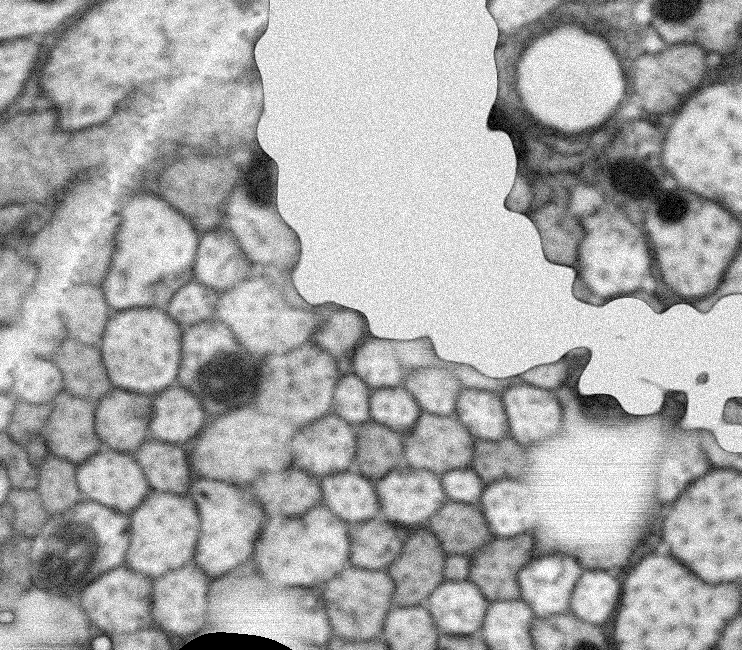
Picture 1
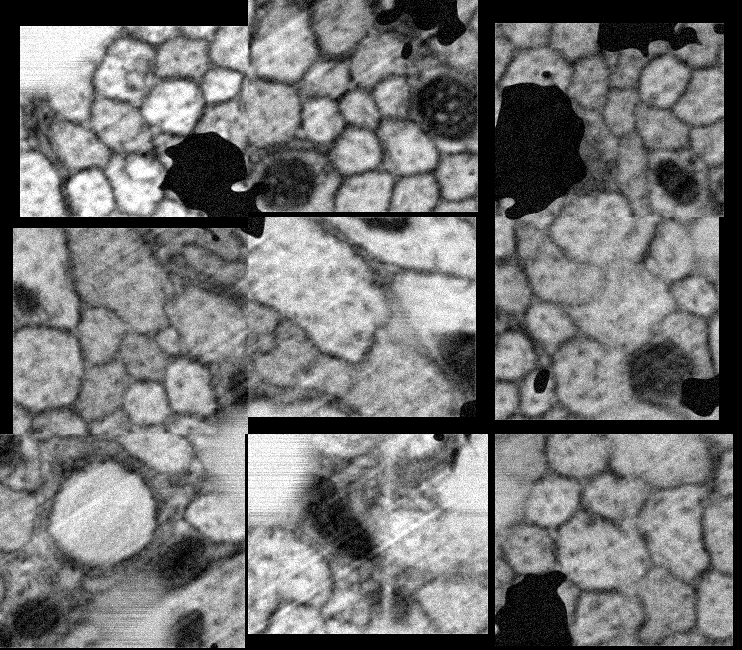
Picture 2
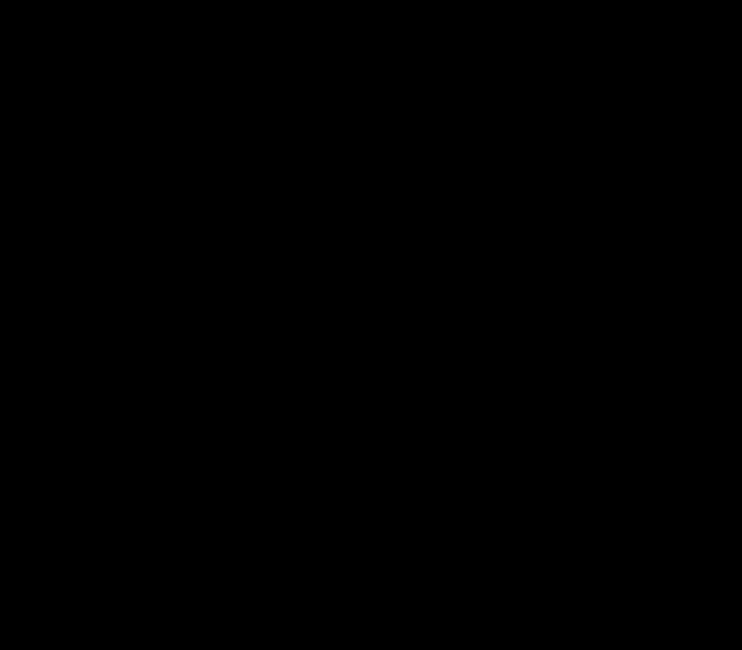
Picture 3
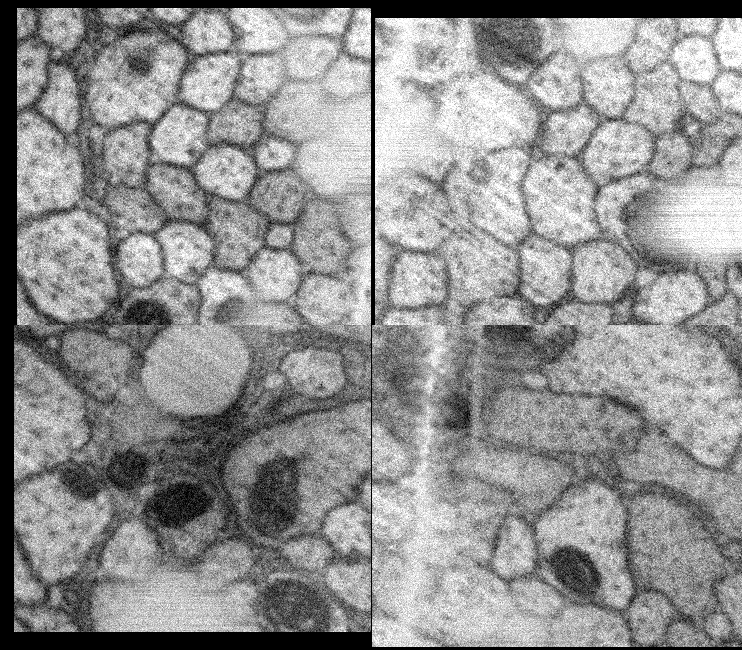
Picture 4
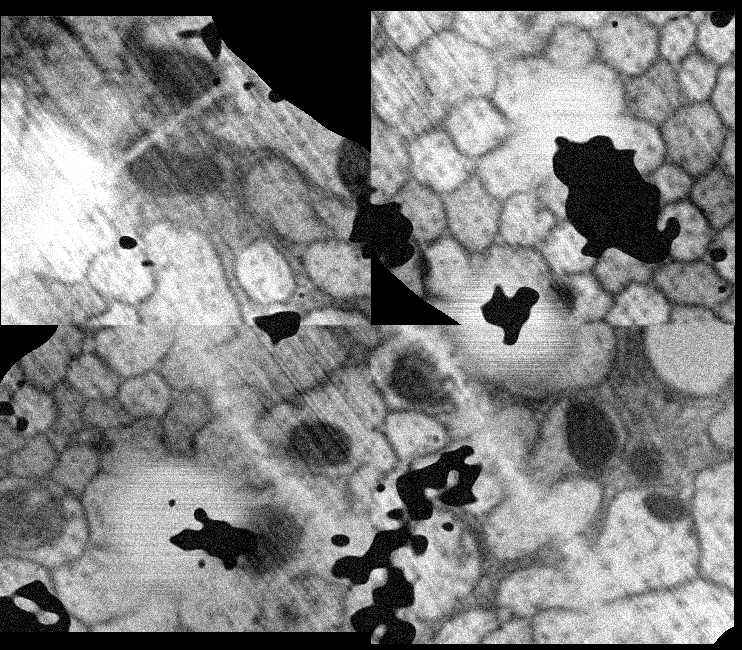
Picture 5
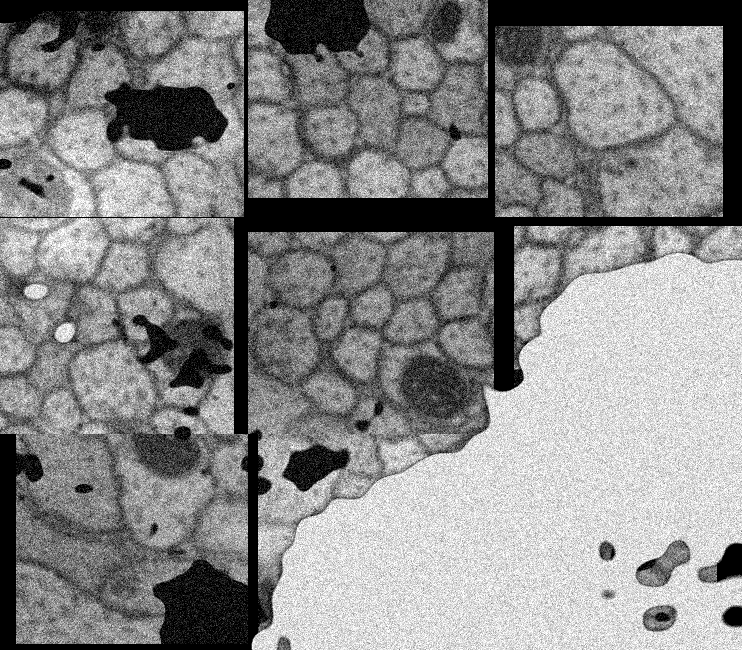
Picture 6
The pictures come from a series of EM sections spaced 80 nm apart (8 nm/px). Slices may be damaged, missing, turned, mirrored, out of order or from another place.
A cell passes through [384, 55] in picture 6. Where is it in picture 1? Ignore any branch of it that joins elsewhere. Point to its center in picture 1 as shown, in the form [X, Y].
[412, 634]

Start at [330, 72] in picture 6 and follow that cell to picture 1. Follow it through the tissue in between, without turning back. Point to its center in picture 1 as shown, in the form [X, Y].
[358, 602]

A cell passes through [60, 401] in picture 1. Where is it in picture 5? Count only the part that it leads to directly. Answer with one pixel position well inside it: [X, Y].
[129, 450]

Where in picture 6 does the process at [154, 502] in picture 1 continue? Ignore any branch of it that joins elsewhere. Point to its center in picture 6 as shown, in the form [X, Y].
[132, 201]

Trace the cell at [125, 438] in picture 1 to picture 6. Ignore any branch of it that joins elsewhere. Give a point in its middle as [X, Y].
[91, 318]

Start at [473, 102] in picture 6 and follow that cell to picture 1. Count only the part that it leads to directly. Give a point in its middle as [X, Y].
[495, 569]

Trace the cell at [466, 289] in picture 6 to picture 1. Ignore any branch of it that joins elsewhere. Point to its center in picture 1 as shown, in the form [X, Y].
[483, 412]

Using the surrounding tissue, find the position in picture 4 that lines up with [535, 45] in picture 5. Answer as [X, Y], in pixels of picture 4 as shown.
[449, 184]

